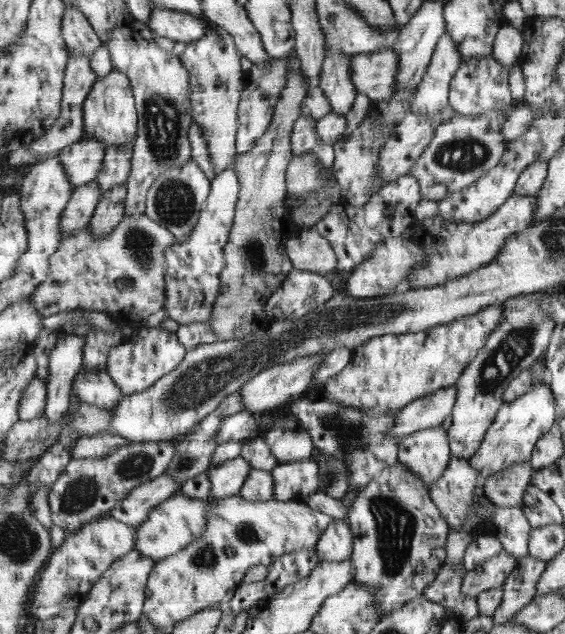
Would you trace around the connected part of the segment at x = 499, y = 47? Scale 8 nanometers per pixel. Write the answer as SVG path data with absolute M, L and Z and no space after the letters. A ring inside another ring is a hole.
M503 22L498 29L491 49L491 55L501 66L509 69L514 63L518 63L518 55L522 50L522 36L512 25Z

